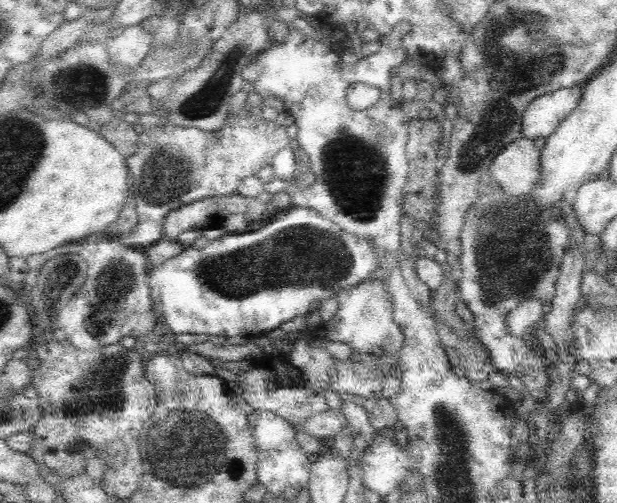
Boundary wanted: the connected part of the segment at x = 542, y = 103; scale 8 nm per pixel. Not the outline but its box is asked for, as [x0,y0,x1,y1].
[522,86,582,140]

